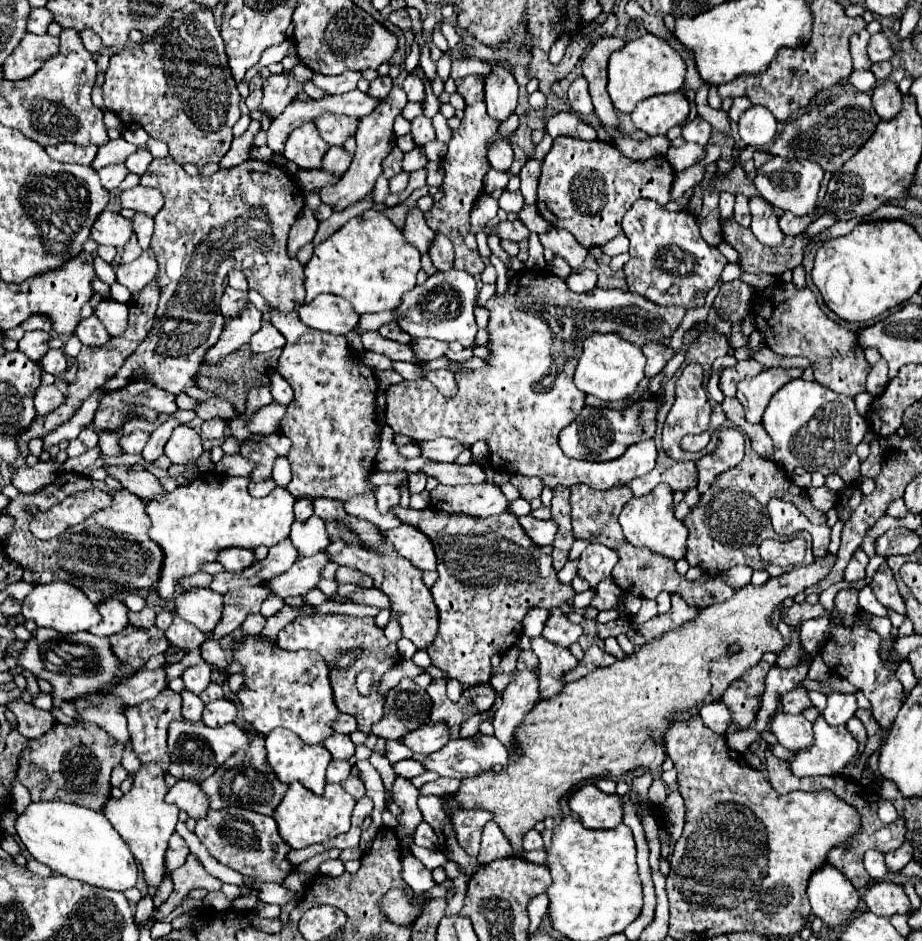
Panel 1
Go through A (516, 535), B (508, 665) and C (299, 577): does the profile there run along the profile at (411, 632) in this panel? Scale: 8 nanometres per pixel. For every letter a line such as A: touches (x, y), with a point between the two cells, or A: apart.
A: touches (438, 617)
B: apart
C: touches (327, 555)

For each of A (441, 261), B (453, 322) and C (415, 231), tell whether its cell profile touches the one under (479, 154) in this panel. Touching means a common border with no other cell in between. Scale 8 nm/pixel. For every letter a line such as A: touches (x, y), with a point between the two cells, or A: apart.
A: touches (451, 243)
B: touches (463, 271)
C: touches (427, 223)

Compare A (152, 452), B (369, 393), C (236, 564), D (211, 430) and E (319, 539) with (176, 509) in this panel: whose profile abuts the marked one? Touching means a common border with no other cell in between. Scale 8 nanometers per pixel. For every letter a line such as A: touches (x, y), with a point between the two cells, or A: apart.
A: apart
B: touches (290, 493)
C: touches (230, 548)
D: apart
E: touches (290, 527)

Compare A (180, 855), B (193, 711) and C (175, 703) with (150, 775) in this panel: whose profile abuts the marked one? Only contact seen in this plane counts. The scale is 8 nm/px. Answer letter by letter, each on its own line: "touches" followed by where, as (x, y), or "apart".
A: touches (166, 853)
B: apart
C: touches (156, 764)

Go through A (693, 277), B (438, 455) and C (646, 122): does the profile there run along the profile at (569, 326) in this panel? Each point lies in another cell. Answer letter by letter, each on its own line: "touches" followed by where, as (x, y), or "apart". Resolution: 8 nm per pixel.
A: touches (653, 302)
B: touches (442, 436)
C: apart

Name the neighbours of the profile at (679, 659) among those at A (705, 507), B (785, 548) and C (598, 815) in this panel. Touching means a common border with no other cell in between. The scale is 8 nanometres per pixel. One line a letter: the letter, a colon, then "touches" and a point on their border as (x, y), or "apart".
A: touches (778, 575)
B: touches (794, 566)
C: touches (578, 785)

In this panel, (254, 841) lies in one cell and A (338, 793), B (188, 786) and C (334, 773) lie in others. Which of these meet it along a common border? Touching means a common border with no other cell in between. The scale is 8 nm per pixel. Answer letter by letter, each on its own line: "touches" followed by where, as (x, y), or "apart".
A: touches (279, 833)
B: touches (205, 816)
C: apart

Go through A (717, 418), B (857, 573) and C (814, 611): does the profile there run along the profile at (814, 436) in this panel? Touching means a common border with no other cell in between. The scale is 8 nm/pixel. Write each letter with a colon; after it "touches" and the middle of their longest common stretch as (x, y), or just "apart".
A: apart
B: apart
C: apart

